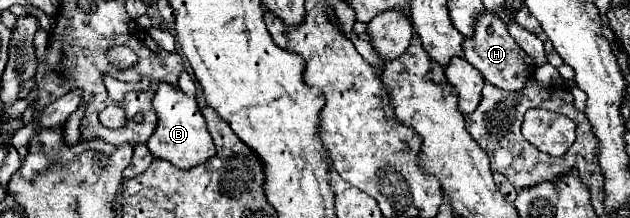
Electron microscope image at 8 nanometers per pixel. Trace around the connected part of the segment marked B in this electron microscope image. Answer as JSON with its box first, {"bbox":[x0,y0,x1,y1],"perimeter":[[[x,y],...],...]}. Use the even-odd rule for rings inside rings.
{"bbox":[146,82,216,170],"perimeter":[[[162,82],[154,94],[152,104],[154,104],[154,112],[158,112],[160,120],[158,120],[158,128],[154,130],[154,134],[150,136],[146,146],[154,158],[168,160],[176,168],[188,170],[198,164],[204,164],[210,156],[216,154],[212,136],[206,128],[206,120],[204,120],[202,112],[198,110],[196,98],[184,94],[180,88],[174,88],[174,86]]]}

